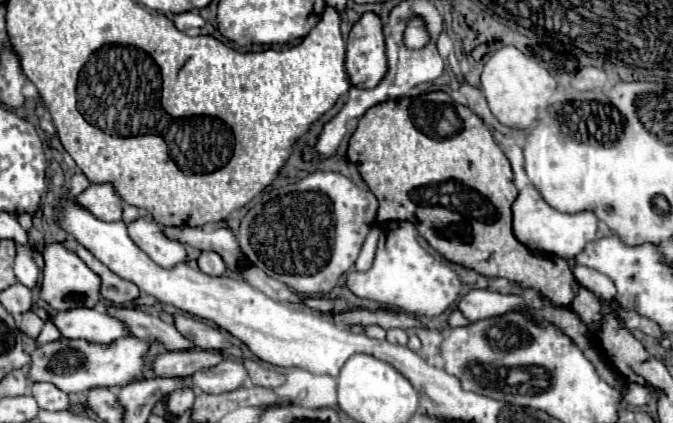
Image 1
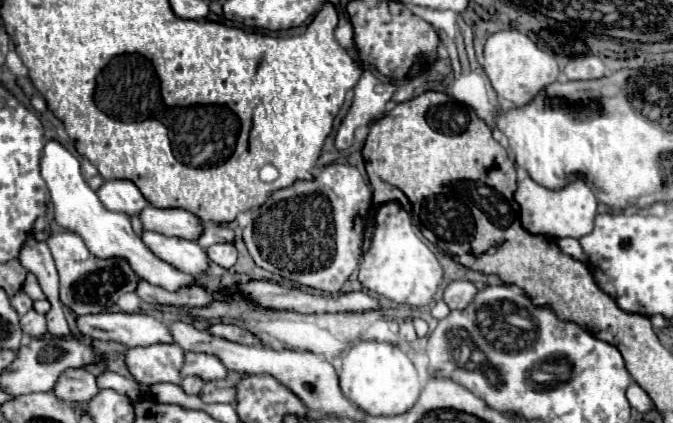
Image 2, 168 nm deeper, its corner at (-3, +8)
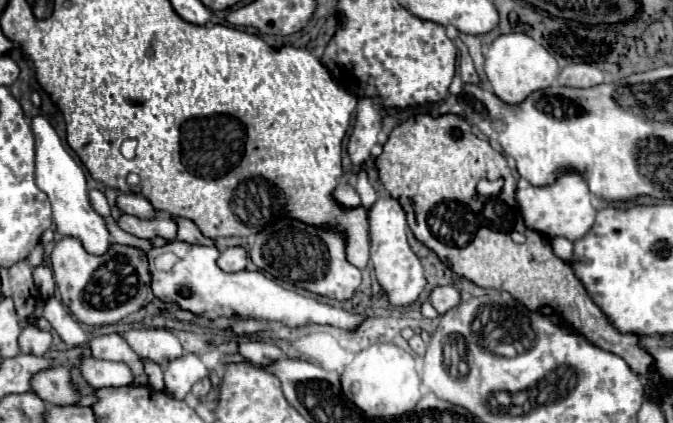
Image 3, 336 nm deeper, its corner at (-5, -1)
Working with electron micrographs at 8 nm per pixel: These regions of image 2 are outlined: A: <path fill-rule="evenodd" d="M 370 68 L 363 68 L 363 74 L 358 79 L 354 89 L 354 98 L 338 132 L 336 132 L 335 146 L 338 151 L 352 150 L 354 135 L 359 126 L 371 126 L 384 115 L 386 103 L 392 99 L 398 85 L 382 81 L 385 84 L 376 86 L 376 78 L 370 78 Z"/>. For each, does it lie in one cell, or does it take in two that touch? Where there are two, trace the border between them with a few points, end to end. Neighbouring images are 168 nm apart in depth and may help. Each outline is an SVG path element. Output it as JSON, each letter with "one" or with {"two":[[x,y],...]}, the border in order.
{"A":"one"}

